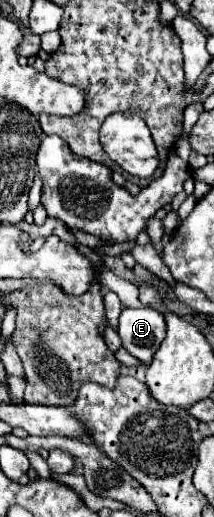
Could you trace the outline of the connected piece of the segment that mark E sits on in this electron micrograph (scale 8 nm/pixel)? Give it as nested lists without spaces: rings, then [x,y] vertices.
[[[125,308],[119,316],[119,336],[131,356],[149,364],[165,338],[165,316],[153,308]]]

